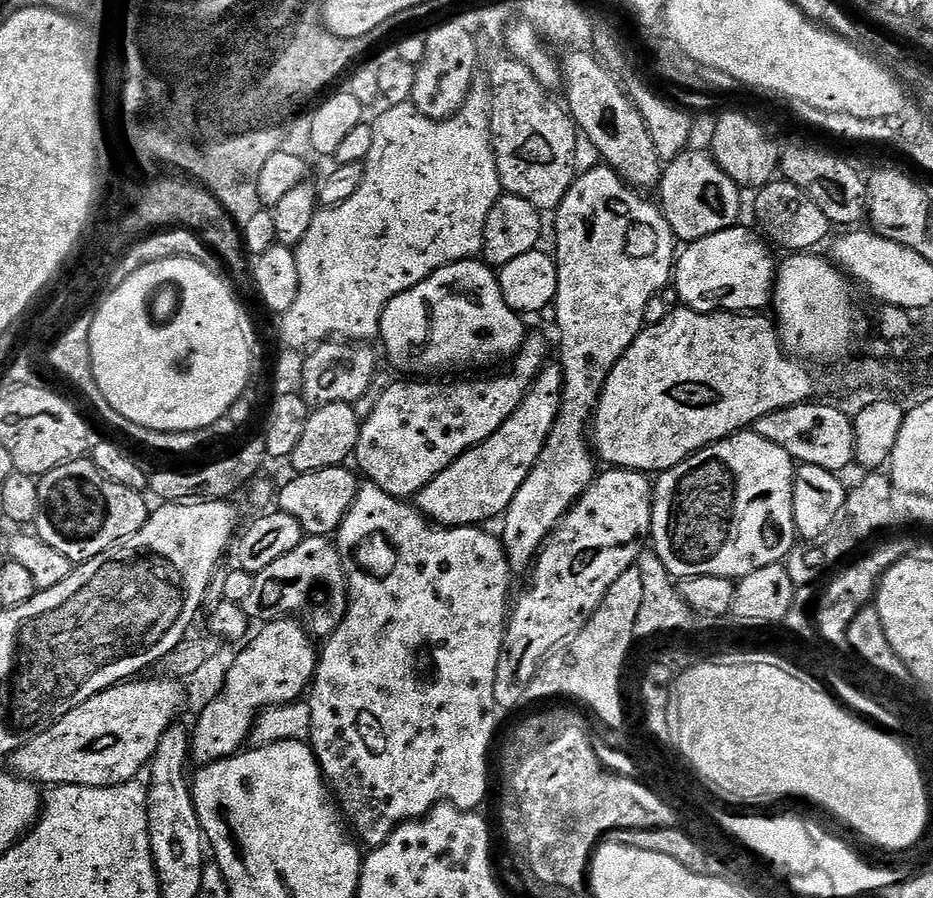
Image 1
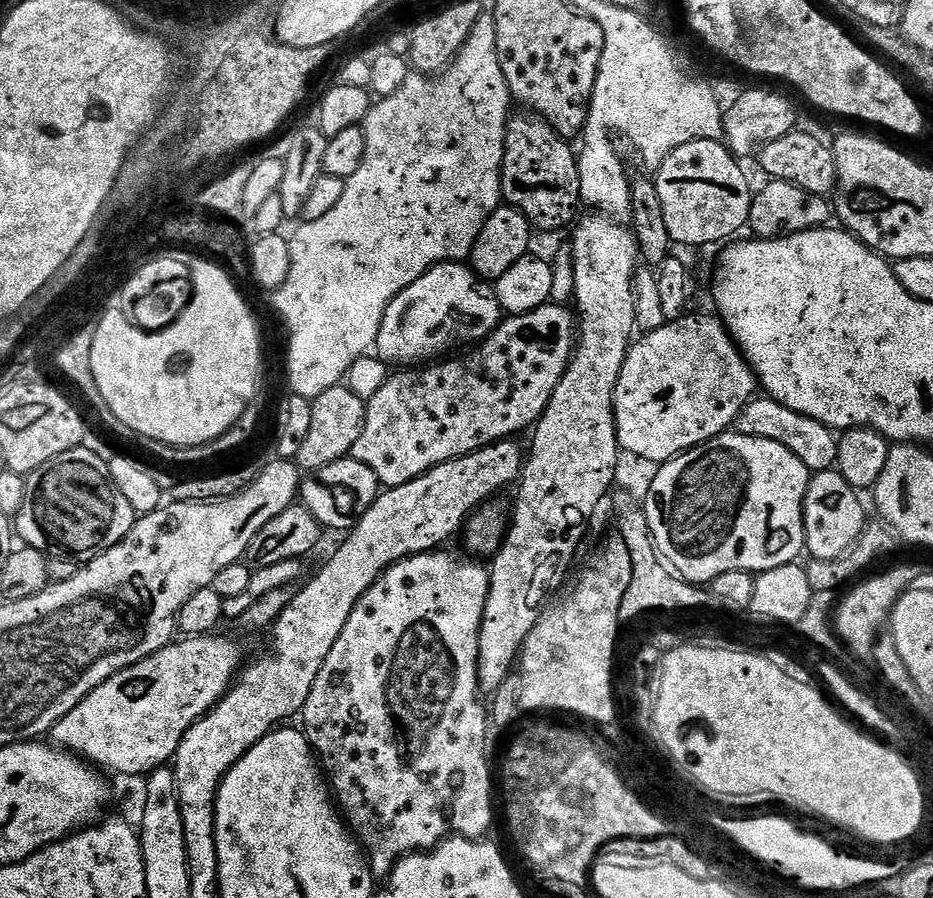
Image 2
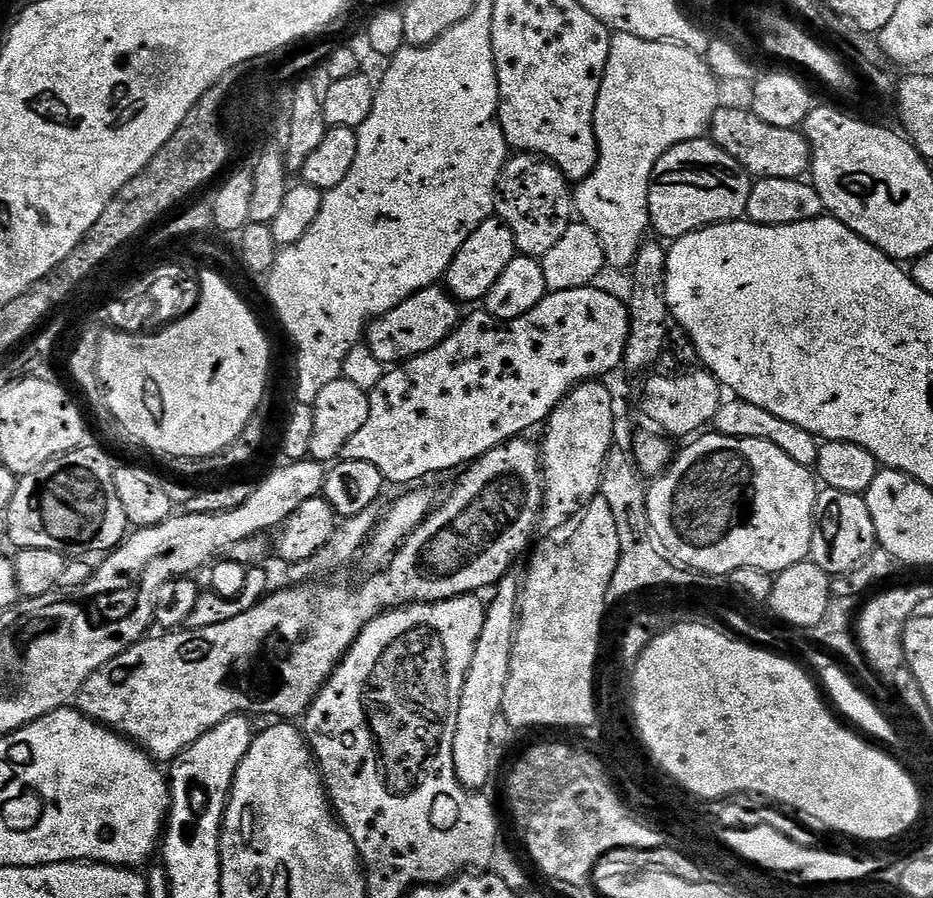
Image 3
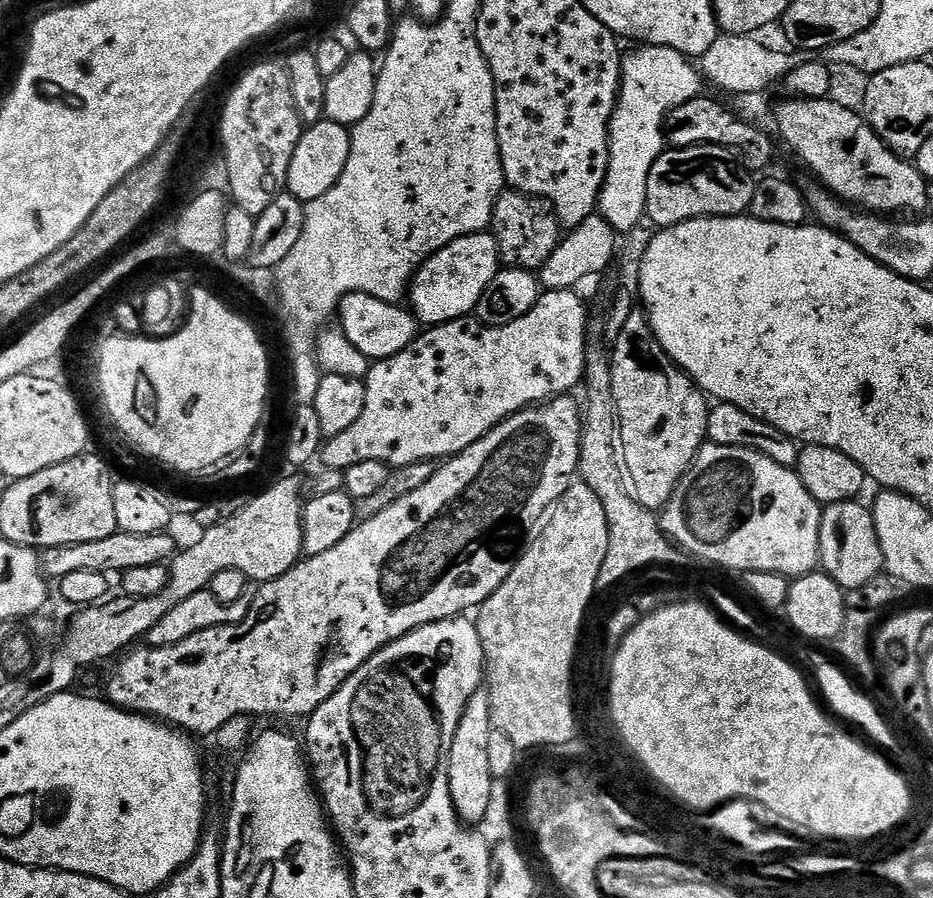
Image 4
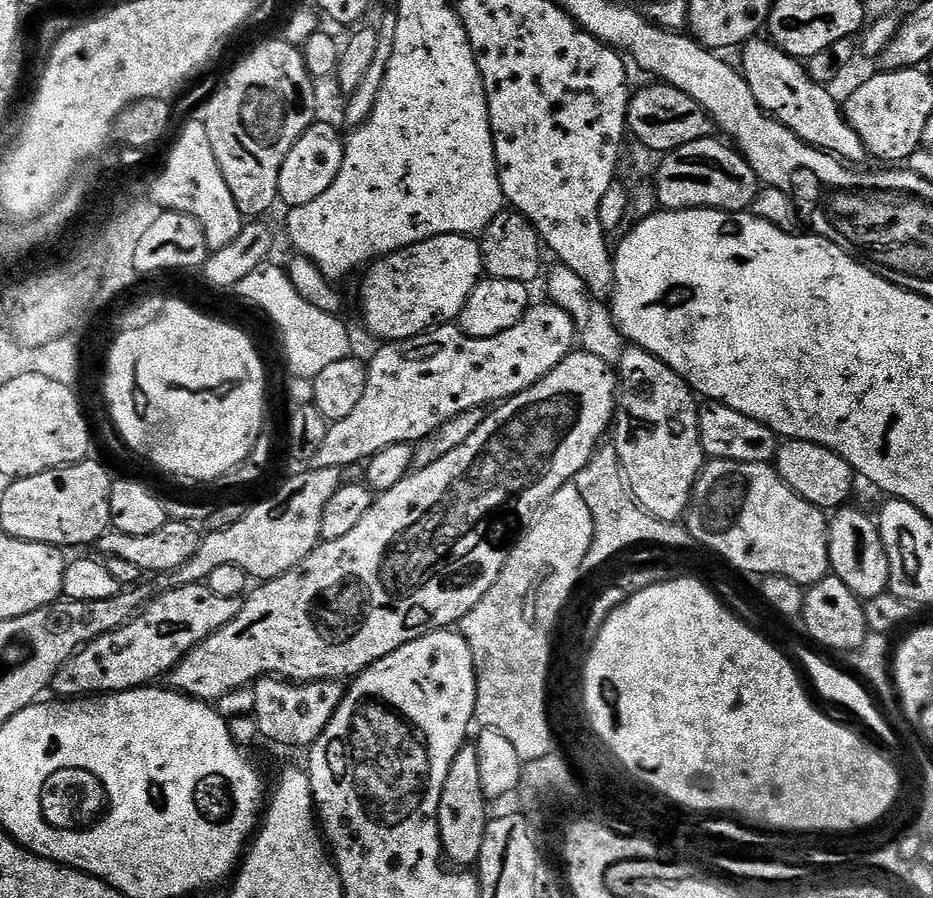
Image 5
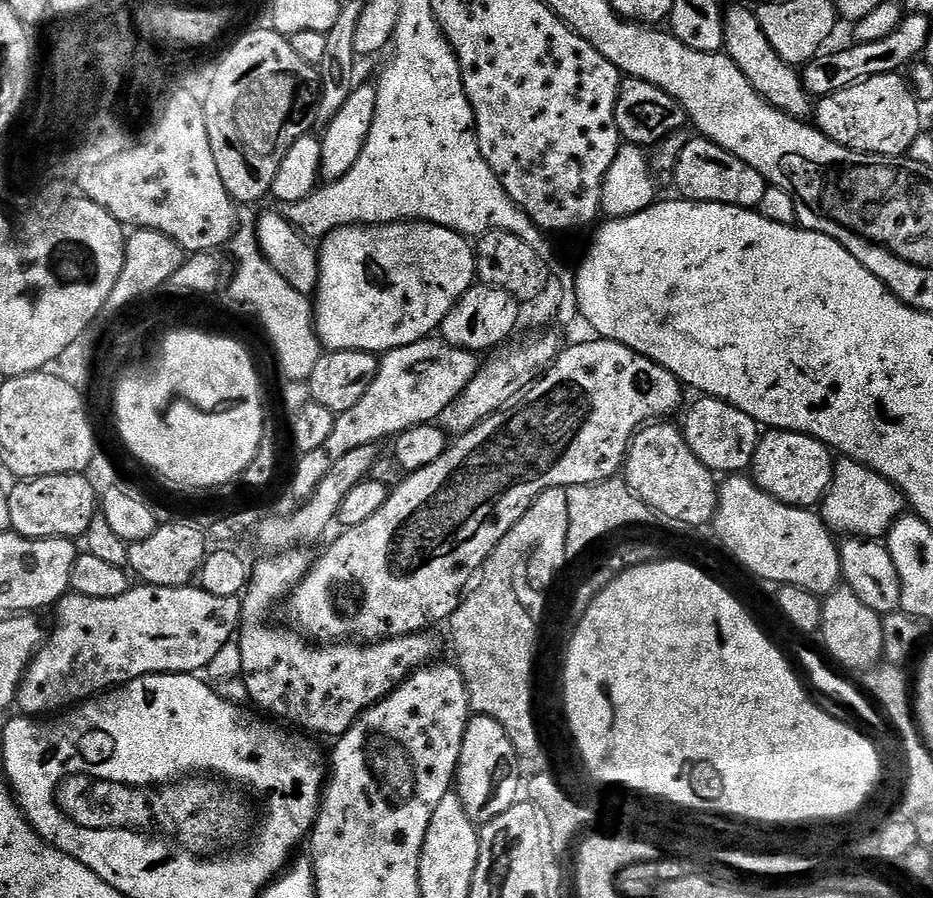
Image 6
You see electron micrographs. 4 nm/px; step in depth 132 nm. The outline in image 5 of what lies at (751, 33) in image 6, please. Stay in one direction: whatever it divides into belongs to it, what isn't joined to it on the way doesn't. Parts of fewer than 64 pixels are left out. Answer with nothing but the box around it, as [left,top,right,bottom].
[739,38,869,166]

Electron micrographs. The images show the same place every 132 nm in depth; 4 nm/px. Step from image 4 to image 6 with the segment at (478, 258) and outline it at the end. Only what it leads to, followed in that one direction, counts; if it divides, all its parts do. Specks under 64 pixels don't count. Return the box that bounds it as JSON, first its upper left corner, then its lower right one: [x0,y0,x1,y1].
[314,220,477,354]

